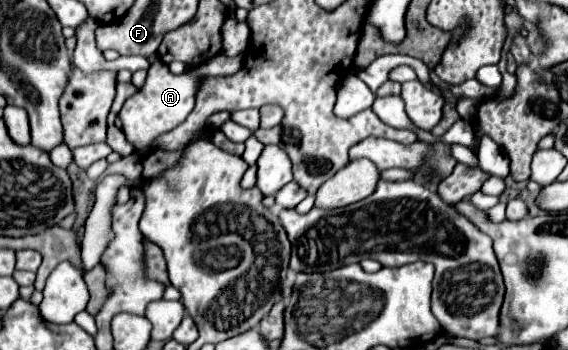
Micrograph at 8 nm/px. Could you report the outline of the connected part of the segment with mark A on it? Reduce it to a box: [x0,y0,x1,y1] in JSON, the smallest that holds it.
[119,55,243,151]

